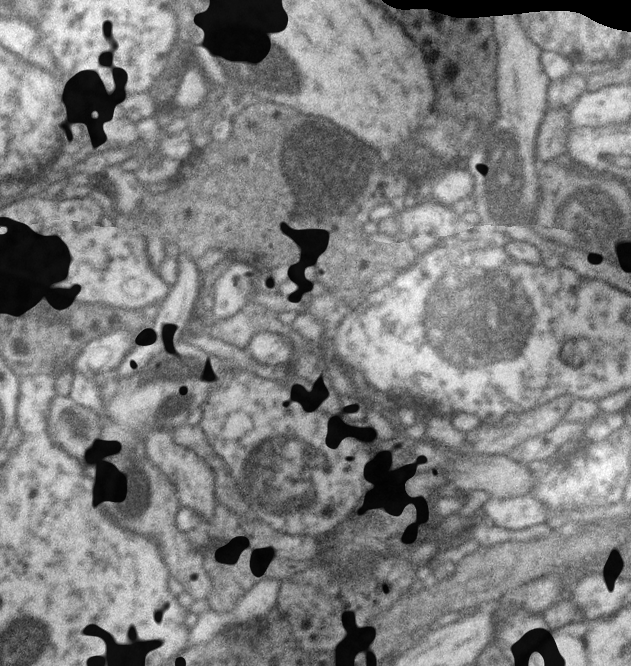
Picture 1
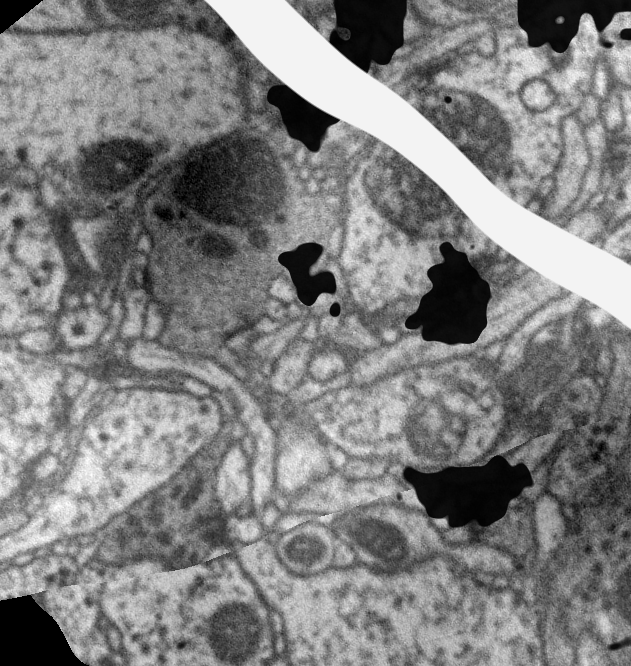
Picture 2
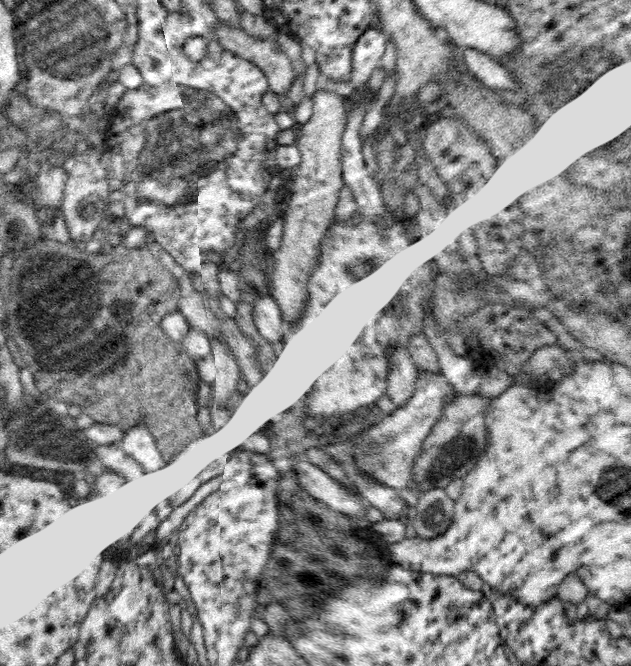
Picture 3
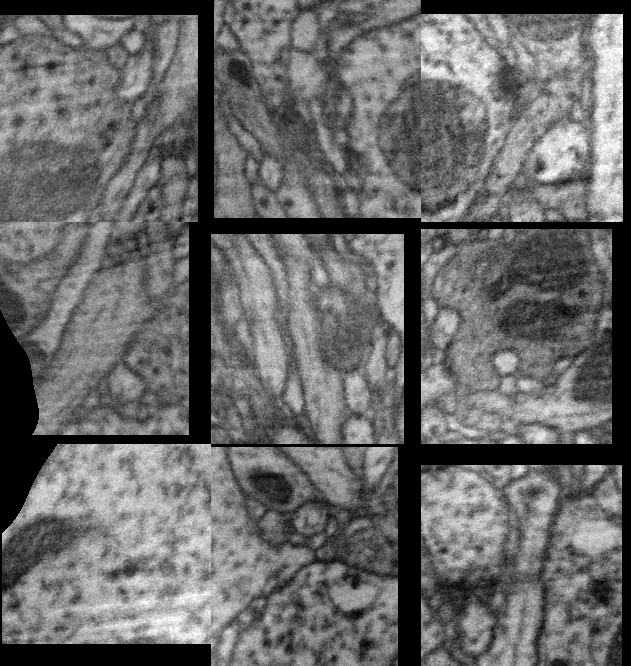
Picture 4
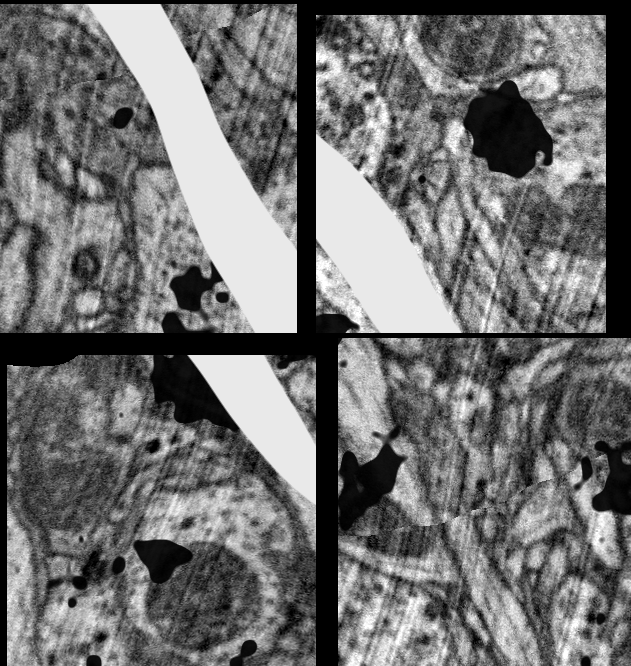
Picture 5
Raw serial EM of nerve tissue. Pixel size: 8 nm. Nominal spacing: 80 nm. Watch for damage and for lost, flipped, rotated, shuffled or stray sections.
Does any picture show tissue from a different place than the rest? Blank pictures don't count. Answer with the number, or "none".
none

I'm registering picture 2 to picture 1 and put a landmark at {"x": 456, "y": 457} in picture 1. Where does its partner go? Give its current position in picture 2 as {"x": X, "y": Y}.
{"x": 525, "y": 285}

